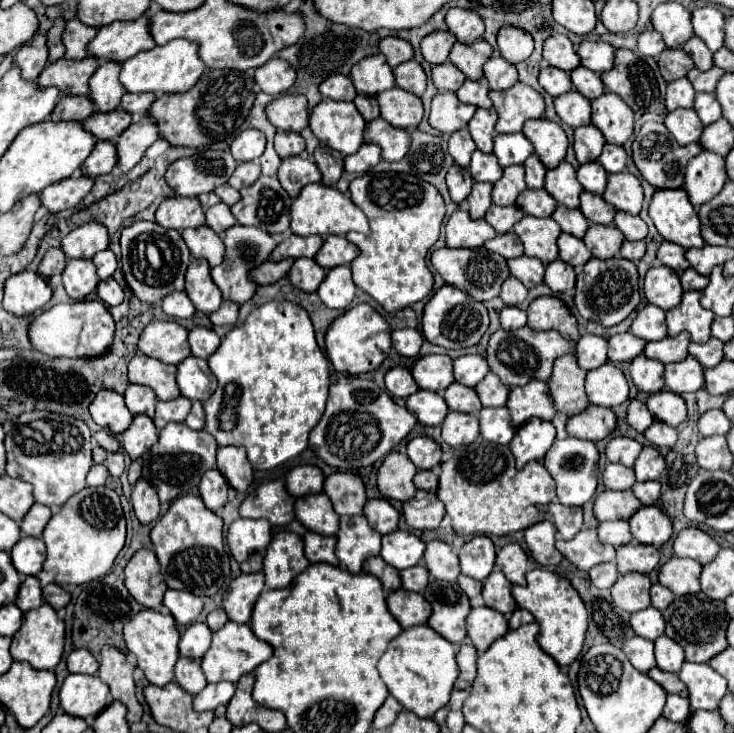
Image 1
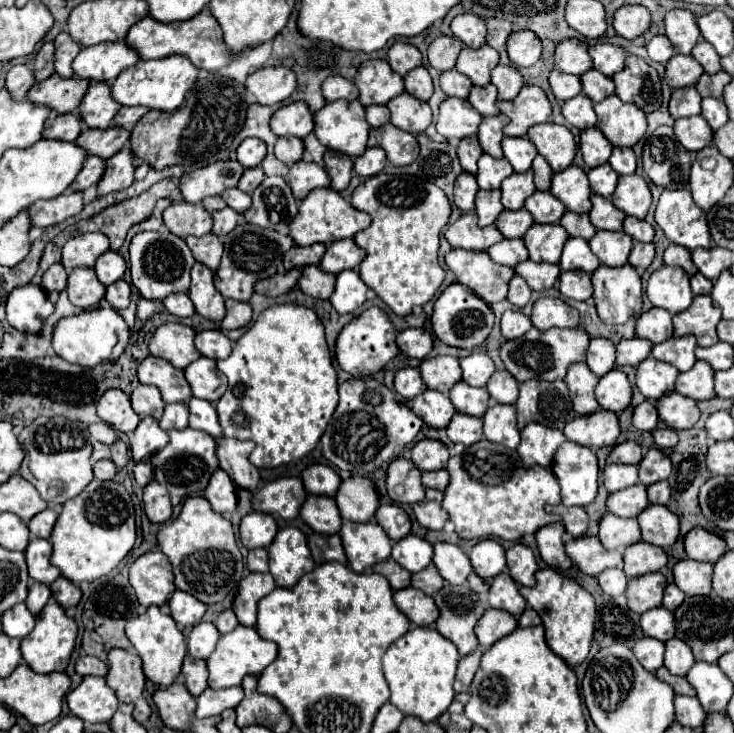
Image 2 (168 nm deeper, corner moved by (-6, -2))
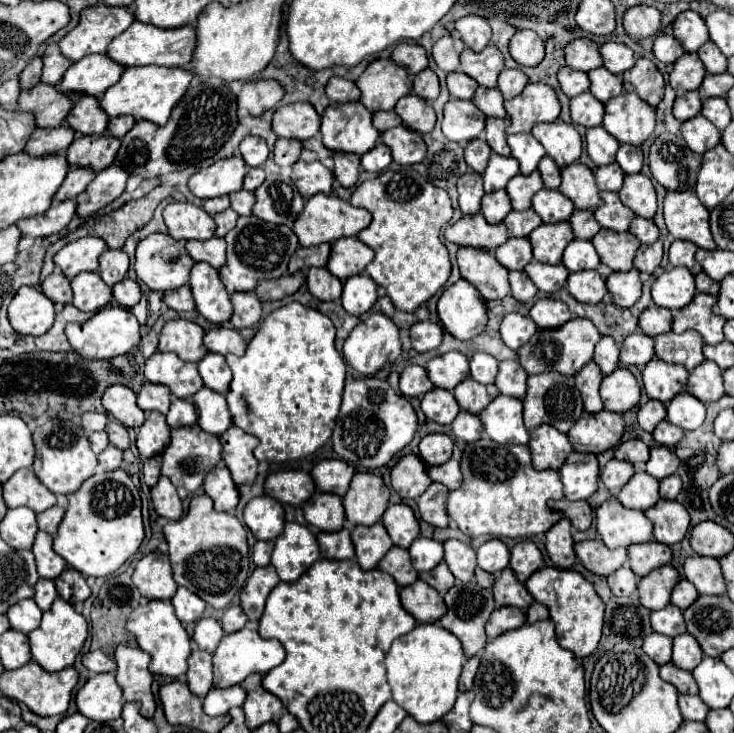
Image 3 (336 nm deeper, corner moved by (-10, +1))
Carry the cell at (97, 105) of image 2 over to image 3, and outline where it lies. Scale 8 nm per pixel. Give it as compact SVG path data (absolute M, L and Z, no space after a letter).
M85 94L75 100L75 106L67 116L67 124L73 126L73 130L77 130L81 134L99 136L107 130L109 116L99 106L99 98Z

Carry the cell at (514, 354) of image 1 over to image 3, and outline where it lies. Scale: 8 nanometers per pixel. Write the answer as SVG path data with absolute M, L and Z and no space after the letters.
M571 318L561 328L537 330L533 338L519 348L517 356L527 374L541 374L555 370L563 376L573 376L593 358L593 346L599 342L599 338L601 334L587 318Z

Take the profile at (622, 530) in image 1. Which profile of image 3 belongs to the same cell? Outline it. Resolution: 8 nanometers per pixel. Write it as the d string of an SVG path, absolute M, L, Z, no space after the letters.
M611 498L597 510L597 532L605 546L627 548L651 540L651 522L643 512L629 510L617 498Z

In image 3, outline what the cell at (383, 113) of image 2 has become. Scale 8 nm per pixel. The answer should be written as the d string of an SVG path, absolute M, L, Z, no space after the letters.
M391 110L391 112L375 112L373 114L373 124L375 124L375 128L379 130L379 132L383 132L383 130L389 130L389 128L395 128L395 126L401 126L401 118L397 116L397 112L395 110Z

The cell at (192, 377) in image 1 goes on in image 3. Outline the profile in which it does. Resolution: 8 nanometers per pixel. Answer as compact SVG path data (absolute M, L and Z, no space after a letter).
M207 352L199 362L199 376L203 378L203 384L219 394L225 394L229 384L231 384L231 370L225 362L223 356L215 354L215 352Z

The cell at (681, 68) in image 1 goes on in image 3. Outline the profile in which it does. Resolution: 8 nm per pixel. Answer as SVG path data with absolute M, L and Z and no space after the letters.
M683 54L675 64L669 74L669 82L673 90L677 92L687 92L687 90L697 90L705 78L707 70L699 56L693 54Z

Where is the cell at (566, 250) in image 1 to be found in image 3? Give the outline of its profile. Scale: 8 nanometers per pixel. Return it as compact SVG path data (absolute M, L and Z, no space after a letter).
M571 240L571 244L563 252L563 264L567 270L577 272L577 270L591 270L601 264L599 254L591 240Z

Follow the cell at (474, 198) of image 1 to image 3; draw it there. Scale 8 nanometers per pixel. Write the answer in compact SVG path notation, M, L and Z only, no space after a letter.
M505 190L485 194L481 200L481 214L489 224L499 224L511 212L511 202Z

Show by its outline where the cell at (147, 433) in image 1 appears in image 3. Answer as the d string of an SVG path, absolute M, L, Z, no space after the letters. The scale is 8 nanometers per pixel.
M151 412L137 434L137 448L141 458L151 458L155 454L161 454L169 444L169 432L171 428L167 426L165 416L159 412Z

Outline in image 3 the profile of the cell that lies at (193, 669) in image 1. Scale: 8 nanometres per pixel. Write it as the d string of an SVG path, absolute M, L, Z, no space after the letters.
M195 650L189 656L189 670L187 670L187 684L189 690L203 698L213 688L213 670L211 670L211 654Z

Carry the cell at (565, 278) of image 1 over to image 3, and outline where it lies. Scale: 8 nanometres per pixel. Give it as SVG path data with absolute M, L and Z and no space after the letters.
M595 270L571 272L567 278L567 290L575 300L585 304L597 304L607 294L605 280Z

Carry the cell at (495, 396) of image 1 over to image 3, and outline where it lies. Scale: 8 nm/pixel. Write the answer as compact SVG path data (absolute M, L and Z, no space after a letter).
M507 360L507 362L499 364L499 374L495 378L495 386L499 388L501 394L521 400L525 396L525 388L527 388L525 380L527 380L527 374L521 368L521 364L517 360Z

